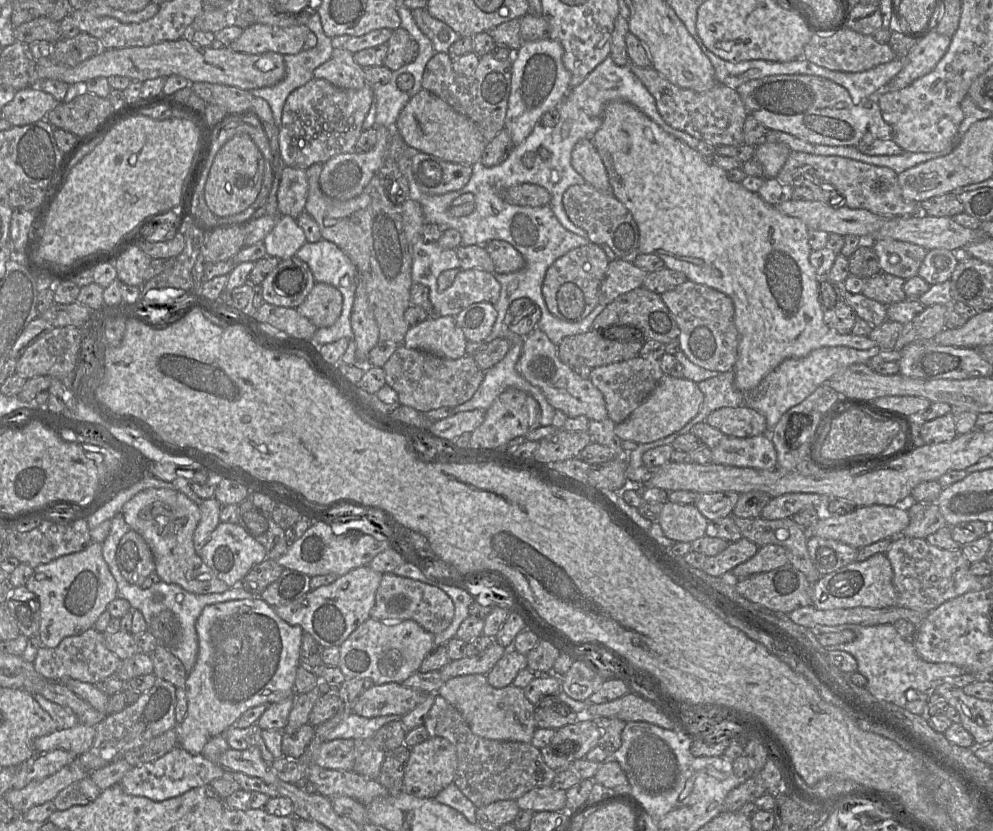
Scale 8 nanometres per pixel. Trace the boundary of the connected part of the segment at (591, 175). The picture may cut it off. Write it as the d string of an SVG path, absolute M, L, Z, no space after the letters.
M583 139L574 146L571 164L586 183L604 193L612 193L607 171L591 140Z

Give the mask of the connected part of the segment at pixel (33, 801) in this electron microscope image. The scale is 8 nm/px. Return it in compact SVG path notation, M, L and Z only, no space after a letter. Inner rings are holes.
M74 761L51 776L34 780L21 789L9 790L3 797L21 815L33 806L52 801L61 790L86 776Z

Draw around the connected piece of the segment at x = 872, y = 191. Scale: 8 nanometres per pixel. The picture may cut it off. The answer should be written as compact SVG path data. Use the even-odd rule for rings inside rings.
M791 151L776 179L792 187L808 187L814 193L815 200L833 208L847 206L851 209L866 209L884 216L918 214L918 203L906 200L902 196L897 175L888 167L851 158Z

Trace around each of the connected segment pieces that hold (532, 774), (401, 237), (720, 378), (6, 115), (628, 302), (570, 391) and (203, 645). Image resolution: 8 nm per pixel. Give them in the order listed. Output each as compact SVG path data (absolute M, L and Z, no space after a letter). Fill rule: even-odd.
M435 696L435 701L423 726L430 737L443 737L455 746L457 770L453 783L477 808L499 800L517 800L532 789L551 786L557 773L544 762L540 749L533 746L532 743L499 741L475 735L461 713L441 696Z
M316 163L306 169L308 195L304 211L317 222L322 239L336 244L356 266L379 328L379 340L393 341L398 345L403 345L405 335L410 327L404 318L404 313L411 305L413 246L421 237L426 224L422 206L411 198L402 204L394 204L388 198L378 172L358 196L348 200L331 198L322 192L319 185L323 164Z
M734 371L720 373L718 376L697 383L704 399L697 415L683 428L662 439L649 444L667 443L671 445L673 439L687 431L695 424L705 422L706 417L713 411L724 407L739 407L744 404L744 394L734 384Z
M39 86L18 90L12 101L1 109L2 118L12 126L24 126L45 119L59 102Z
M643 286L622 294L607 304L595 318L592 329L598 331L598 329L613 325L630 325L641 328L646 340L655 340L663 344L678 339L680 333L672 313L661 299L661 296Z
M535 329L524 337L522 352L516 364L517 372L531 385L539 388L548 403L562 411L567 417L586 416L589 420L601 421L608 418L602 393L590 379L580 377L564 364L557 355L557 346L541 330Z
M259 596L204 607L196 621L196 632L198 655L186 680L188 708L185 718L178 725L178 745L193 755L200 754L211 738L224 734L248 709L277 703L296 694L295 679L304 634L300 626L290 625L281 619L274 607Z

